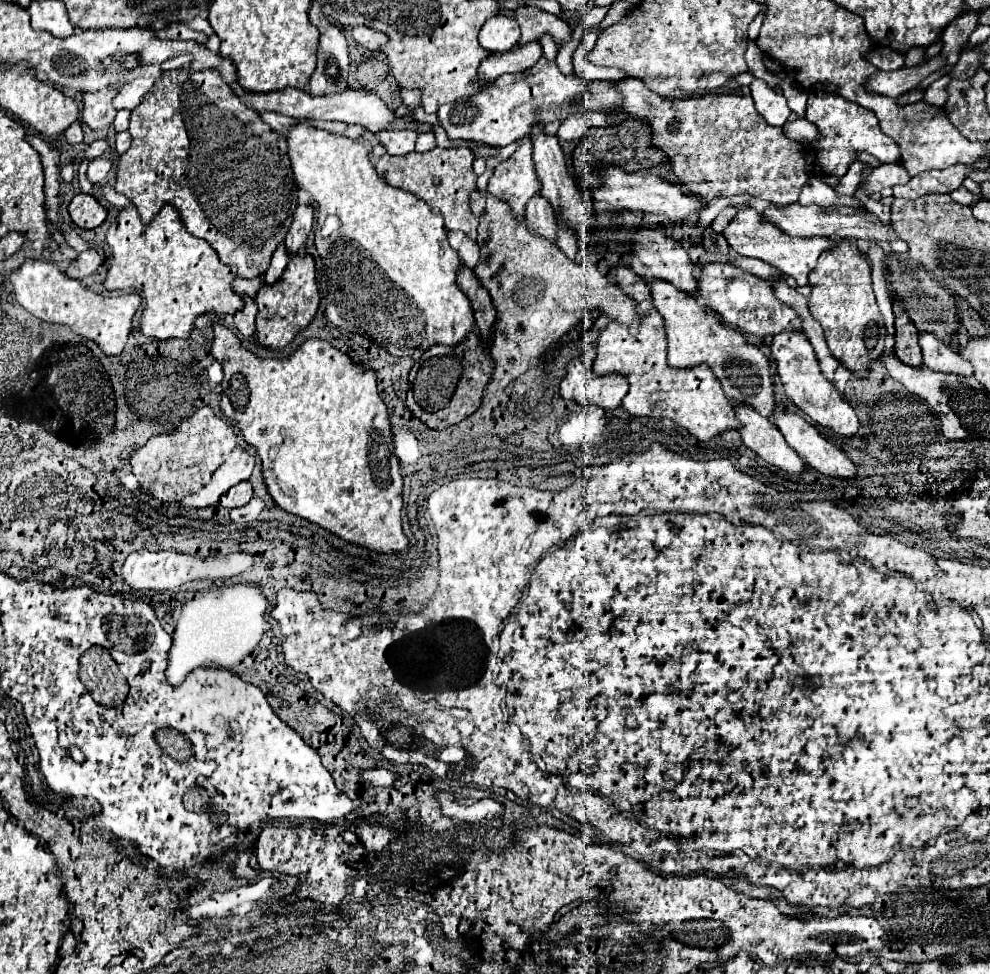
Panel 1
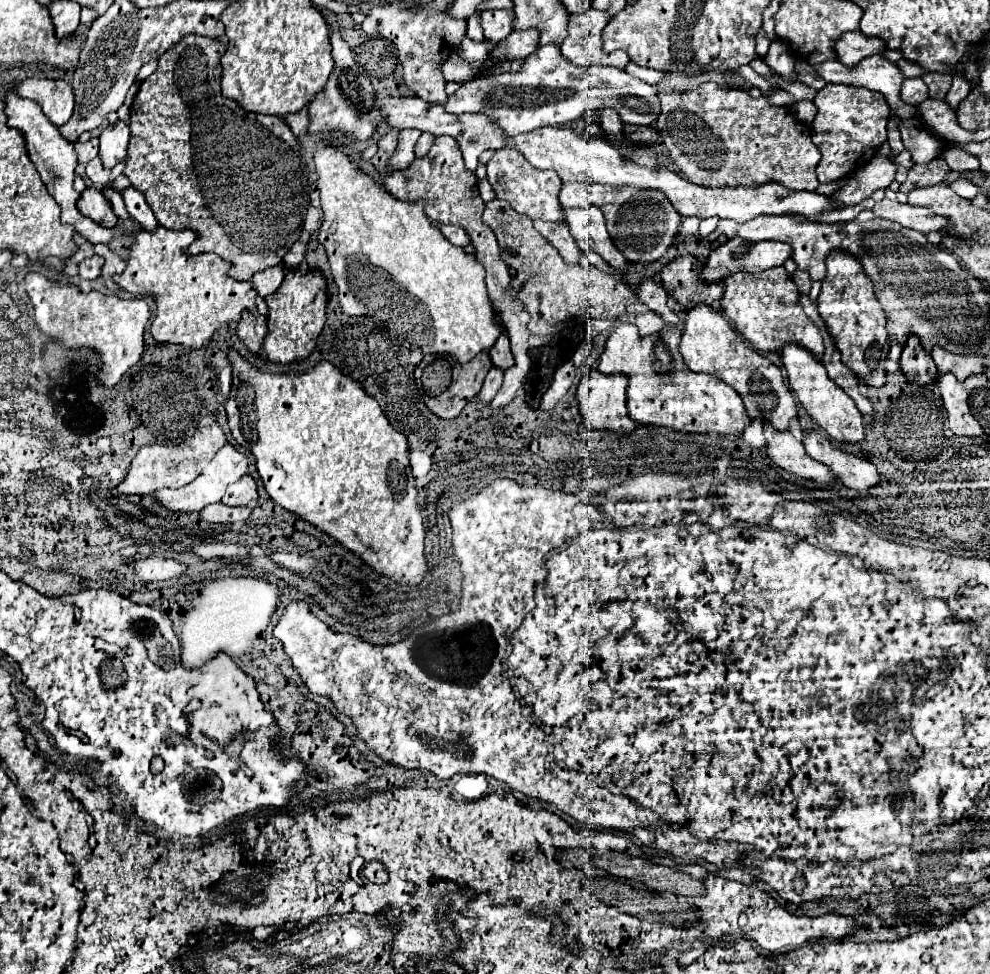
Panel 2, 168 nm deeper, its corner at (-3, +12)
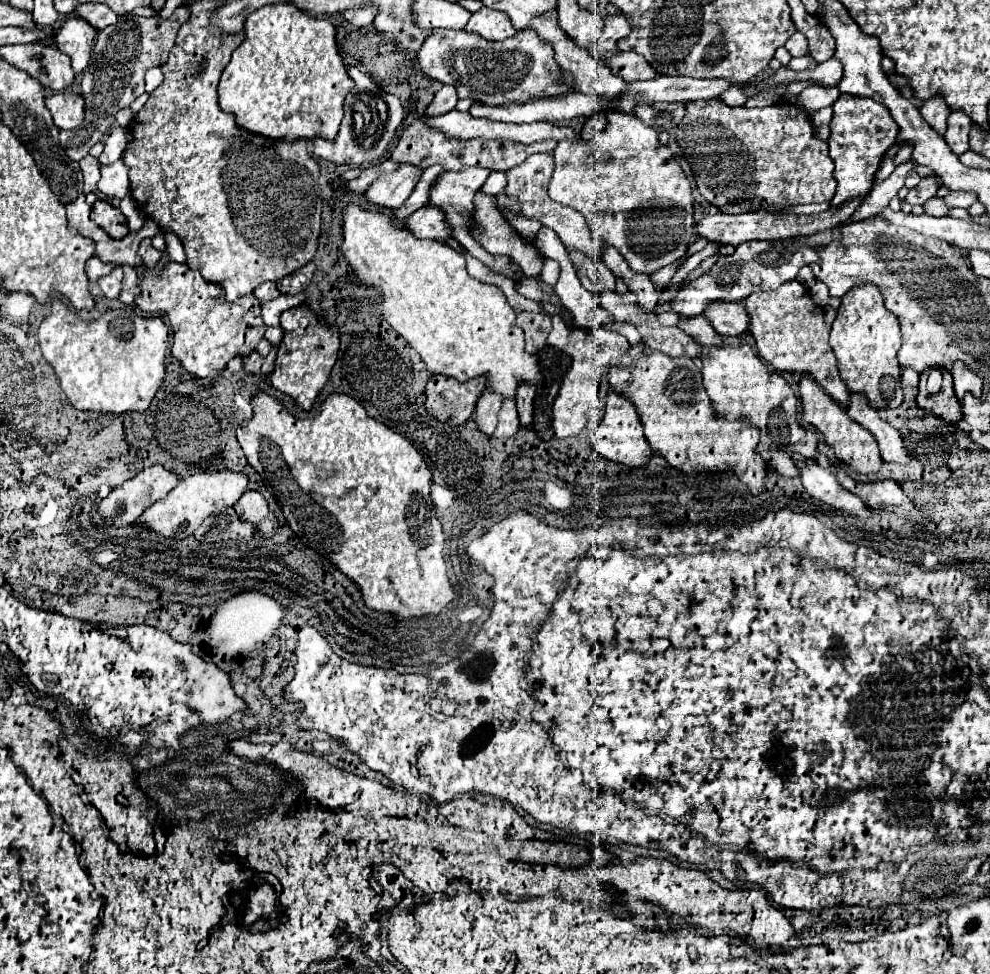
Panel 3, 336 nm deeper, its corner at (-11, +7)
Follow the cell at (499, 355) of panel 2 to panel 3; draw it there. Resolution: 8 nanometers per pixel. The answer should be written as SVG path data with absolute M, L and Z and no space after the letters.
M521 383L521 391L517 389L517 411L521 427L531 427L533 423L533 399L535 399L535 387Z

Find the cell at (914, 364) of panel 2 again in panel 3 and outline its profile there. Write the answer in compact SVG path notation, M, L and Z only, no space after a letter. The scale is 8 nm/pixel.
M943 371L943 385L939 393L929 393L927 391L927 373L921 373L919 381L919 395L917 395L917 405L925 411L929 411L935 417L941 417L945 423L957 423L961 419L961 405L959 399L955 397L953 391L953 379L951 373Z

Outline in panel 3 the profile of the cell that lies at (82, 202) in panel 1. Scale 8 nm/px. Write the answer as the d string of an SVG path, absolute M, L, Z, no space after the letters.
M97 201L91 209L91 219L103 227L113 239L123 239L125 235L129 235L129 225L127 225L127 219L125 215L111 207L107 201Z

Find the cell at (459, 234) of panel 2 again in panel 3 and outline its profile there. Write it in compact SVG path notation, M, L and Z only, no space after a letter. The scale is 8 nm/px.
M421 207L413 215L407 217L407 229L417 239L435 239L443 241L449 237L449 227L445 225L443 213L437 207Z

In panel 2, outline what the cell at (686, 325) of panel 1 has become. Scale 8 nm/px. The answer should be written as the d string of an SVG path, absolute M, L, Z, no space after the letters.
M693 306L685 310L685 330L679 352L689 370L713 374L733 386L743 396L749 418L761 418L771 422L777 430L787 430L789 420L797 416L795 398L783 382L781 368L751 348L749 342L745 342L745 338L741 338L741 334L737 334L737 330L725 320L725 316L711 306Z

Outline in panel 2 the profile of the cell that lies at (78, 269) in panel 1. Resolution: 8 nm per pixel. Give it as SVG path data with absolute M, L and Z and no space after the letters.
M91 256L91 258L85 258L81 264L79 264L79 276L85 278L85 280L93 280L101 274L101 266L103 266L103 258L101 256Z

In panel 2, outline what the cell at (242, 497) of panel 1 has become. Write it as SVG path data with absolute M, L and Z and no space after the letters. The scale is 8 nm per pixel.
M245 474L243 478L239 478L235 484L227 488L221 502L229 506L247 506L253 500L257 500L257 486L255 486L255 480L249 474Z

